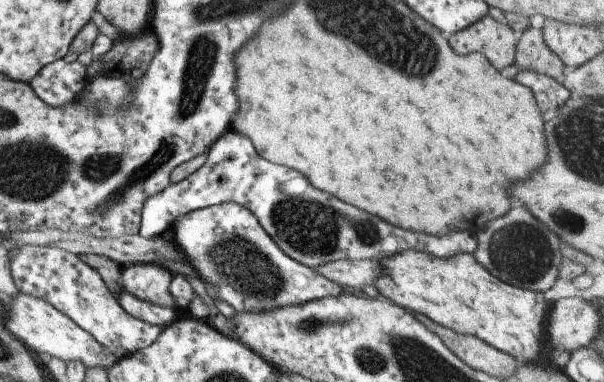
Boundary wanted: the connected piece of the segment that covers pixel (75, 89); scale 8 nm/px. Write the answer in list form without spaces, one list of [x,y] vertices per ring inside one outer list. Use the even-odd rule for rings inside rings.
[[[60,58],[37,71],[28,84],[46,105],[64,107],[82,95],[88,78],[84,65],[77,60],[66,63]]]

